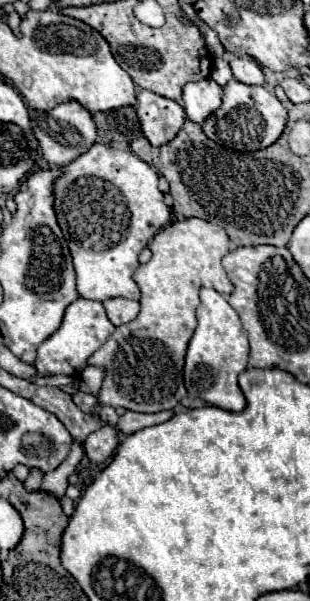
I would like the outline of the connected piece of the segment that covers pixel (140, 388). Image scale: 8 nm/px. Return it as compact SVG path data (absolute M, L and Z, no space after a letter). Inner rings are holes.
M180 219L162 227L148 247L152 249L152 259L134 273L134 281L142 293L138 317L120 325L110 341L88 359L88 365L106 369L104 385L98 393L102 405L158 413L174 409L186 397L182 367L188 341L196 329L200 287L212 287L218 293L230 293L234 289L220 263L232 245L226 231L214 223Z

